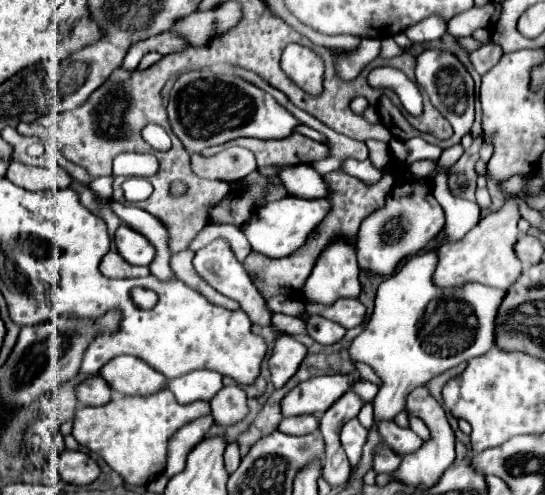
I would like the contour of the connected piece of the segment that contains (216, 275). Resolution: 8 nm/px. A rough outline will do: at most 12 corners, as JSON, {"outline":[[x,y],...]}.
{"outline":[[216,238],[194,256],[212,288],[236,300],[252,324],[270,324],[228,240]]}

